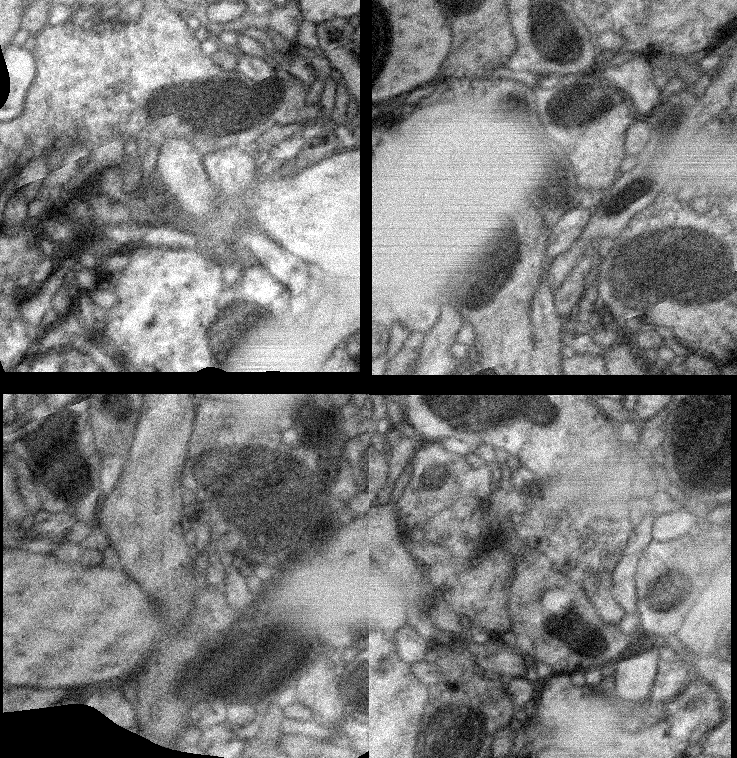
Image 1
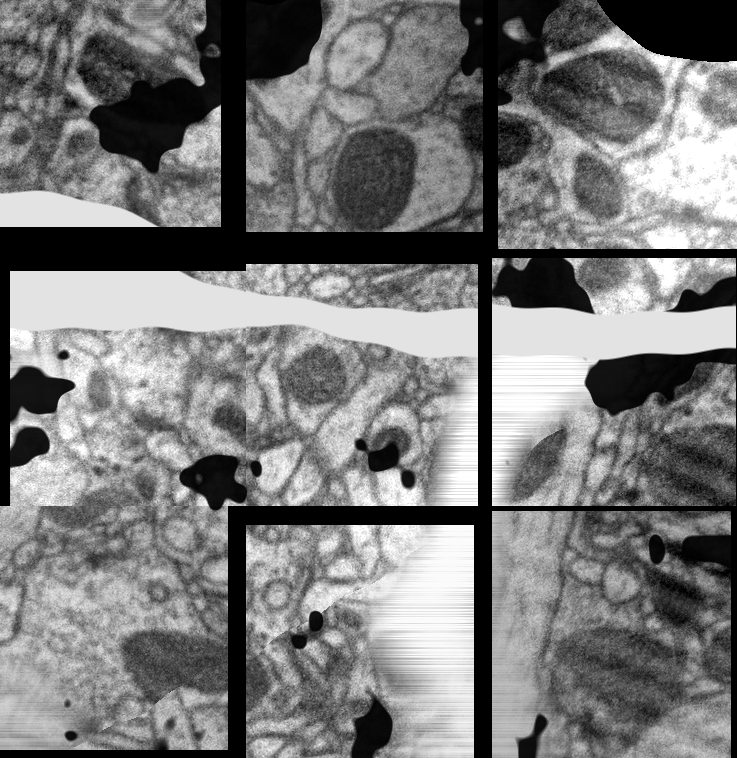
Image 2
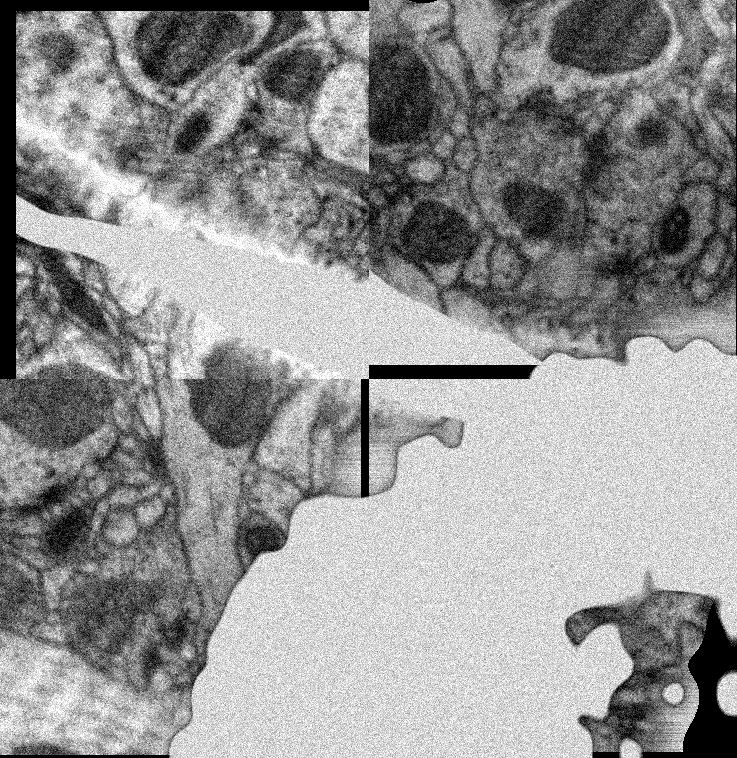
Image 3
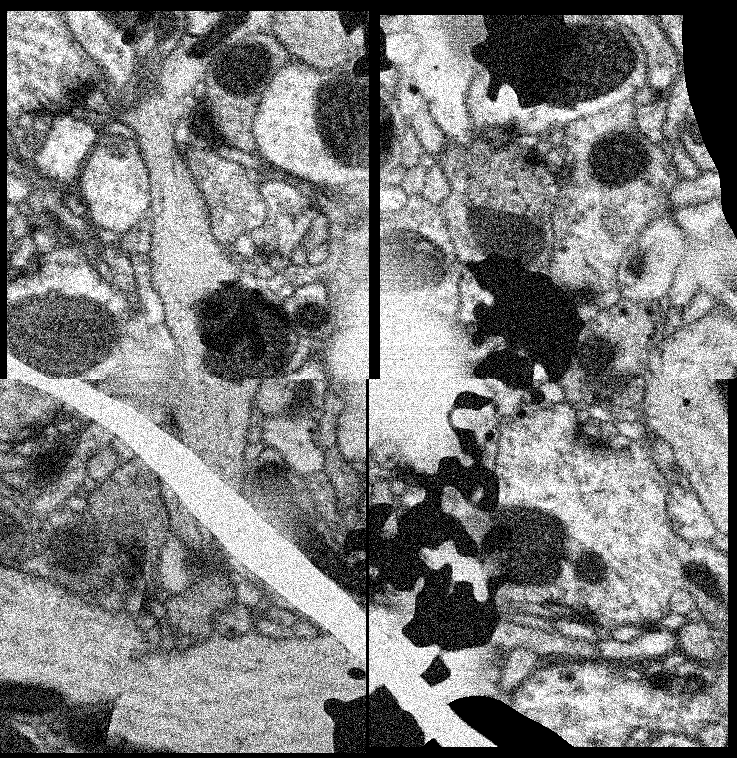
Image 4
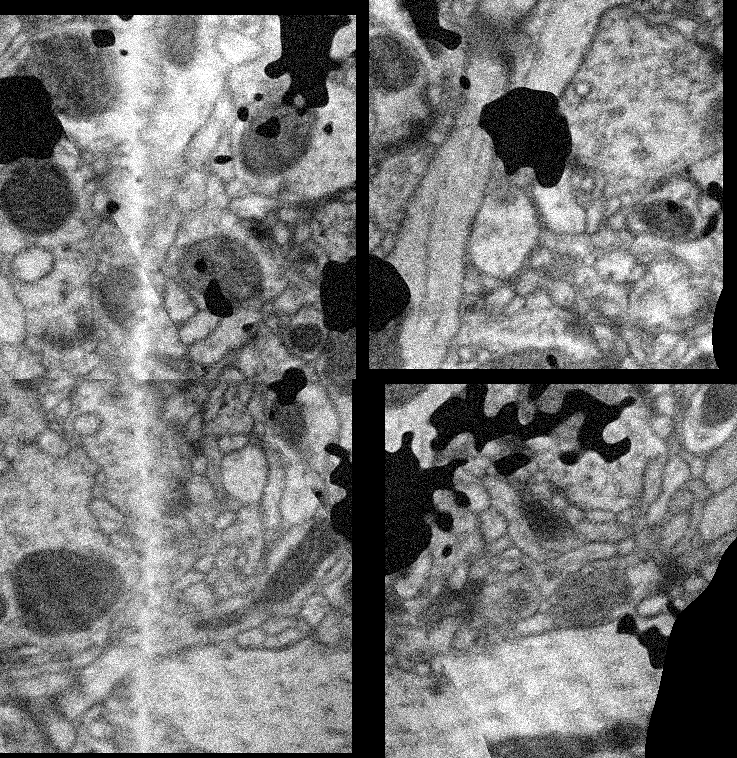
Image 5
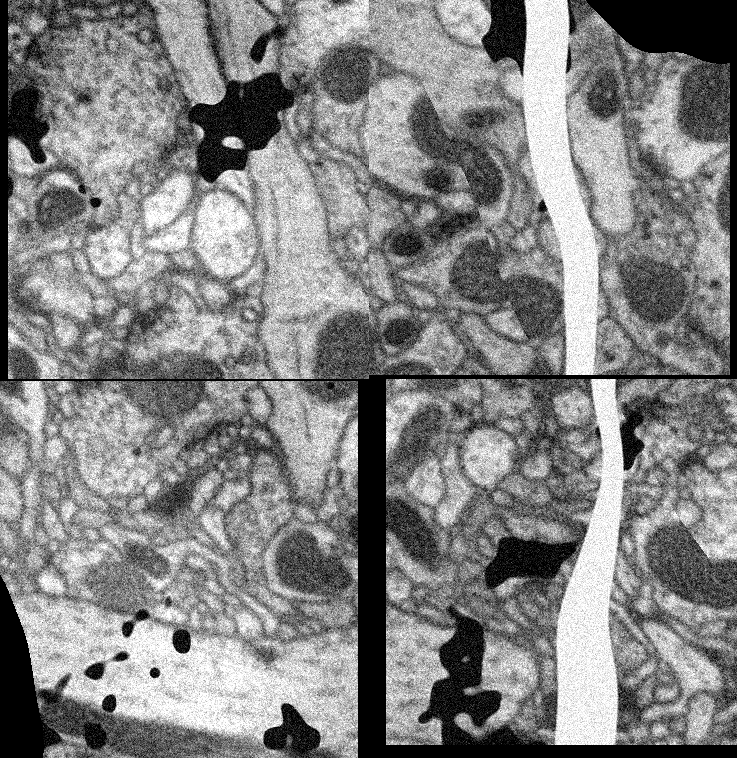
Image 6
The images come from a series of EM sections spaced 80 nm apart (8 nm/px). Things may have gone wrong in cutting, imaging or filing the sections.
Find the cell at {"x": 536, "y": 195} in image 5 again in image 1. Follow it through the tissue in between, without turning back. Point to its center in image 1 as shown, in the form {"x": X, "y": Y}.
{"x": 635, "y": 79}

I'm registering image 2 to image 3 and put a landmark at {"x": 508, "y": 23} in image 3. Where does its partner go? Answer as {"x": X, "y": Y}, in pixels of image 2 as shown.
{"x": 258, "y": 108}

